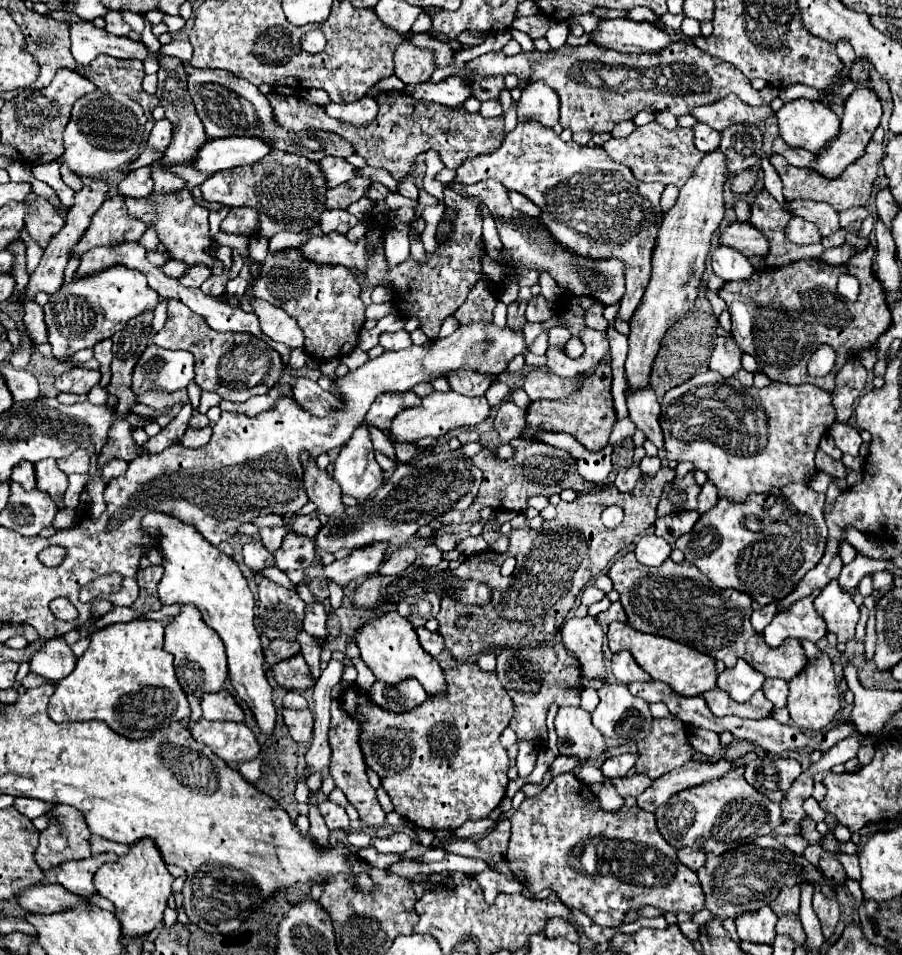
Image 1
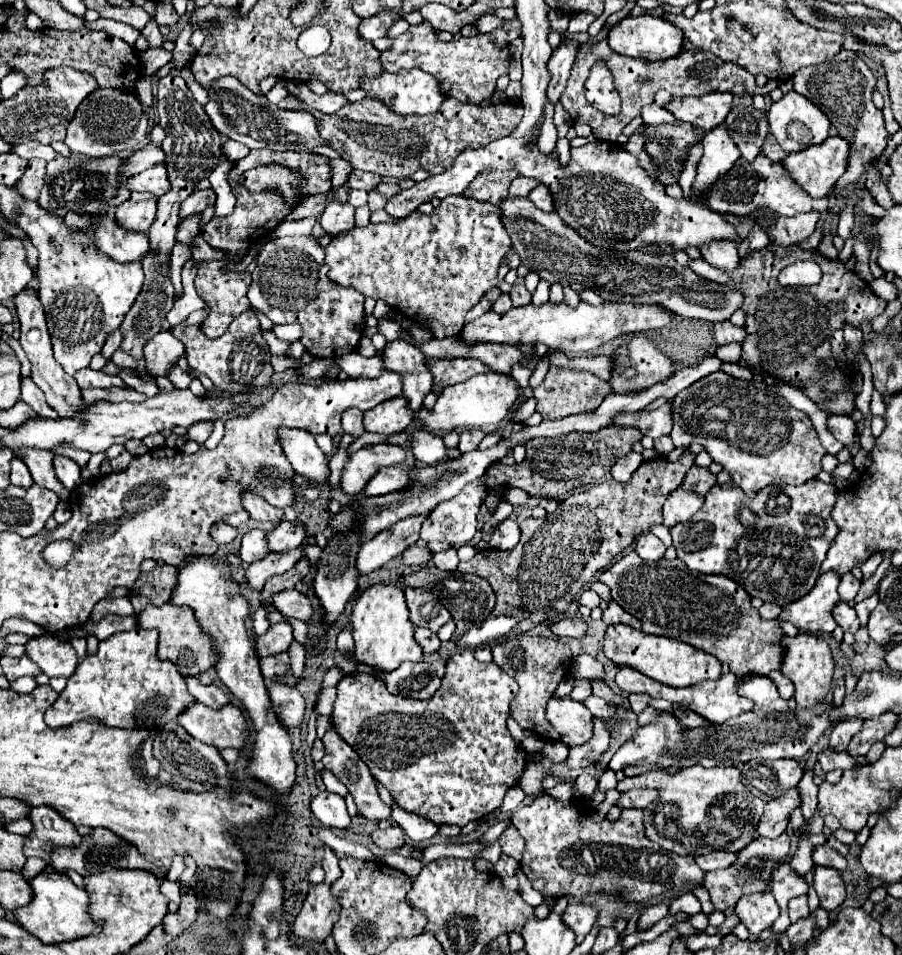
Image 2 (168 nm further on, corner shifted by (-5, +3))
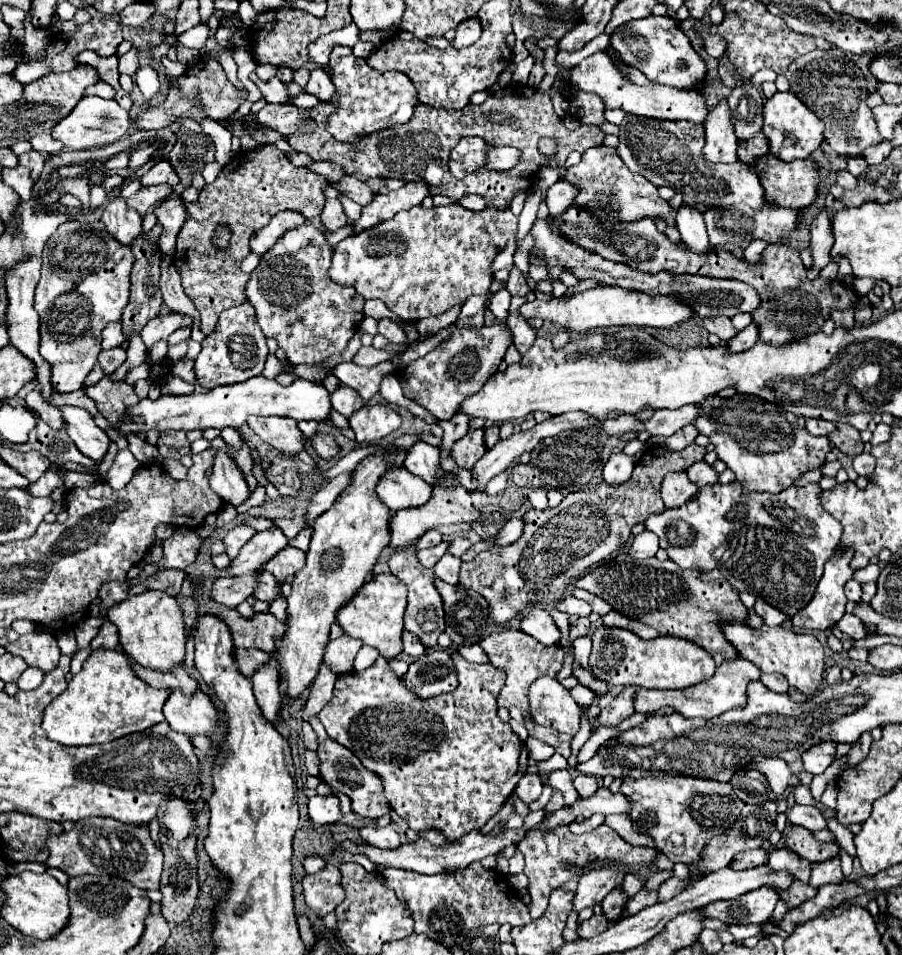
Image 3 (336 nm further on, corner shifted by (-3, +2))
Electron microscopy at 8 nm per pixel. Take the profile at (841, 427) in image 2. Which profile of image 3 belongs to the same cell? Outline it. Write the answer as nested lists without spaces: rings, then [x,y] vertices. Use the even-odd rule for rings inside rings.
[[[807,419],[805,425],[811,435],[829,435],[835,429],[835,423],[823,421],[823,419]]]

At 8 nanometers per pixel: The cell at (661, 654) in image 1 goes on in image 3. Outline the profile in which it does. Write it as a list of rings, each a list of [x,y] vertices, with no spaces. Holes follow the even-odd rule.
[[[597,627],[591,635],[593,649],[589,655],[589,667],[595,679],[609,685],[635,685],[643,689],[685,689],[709,679],[715,673],[713,657],[693,641],[675,637],[657,637],[645,641],[627,629]]]

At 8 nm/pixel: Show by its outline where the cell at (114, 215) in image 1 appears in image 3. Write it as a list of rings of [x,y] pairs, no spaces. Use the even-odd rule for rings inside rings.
[[[169,185],[143,187],[143,189],[139,189],[133,197],[127,199],[127,205],[129,205],[131,209],[135,209],[135,211],[143,217],[147,211],[151,211],[151,209],[159,203],[159,199],[165,199],[165,197],[169,197],[171,193],[173,193],[173,187],[169,187]]]

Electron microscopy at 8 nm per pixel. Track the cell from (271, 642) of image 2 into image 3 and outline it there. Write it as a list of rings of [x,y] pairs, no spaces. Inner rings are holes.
[[[227,609],[217,617],[231,629],[235,647],[257,647],[269,655],[275,651],[275,637],[283,635],[285,631],[285,625],[279,623],[271,613],[255,613],[253,617],[245,619],[235,609]]]

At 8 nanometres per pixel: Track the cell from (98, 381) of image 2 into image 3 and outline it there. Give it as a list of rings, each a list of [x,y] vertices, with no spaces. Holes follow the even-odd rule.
[[[103,377],[95,387],[85,389],[85,393],[97,403],[99,413],[111,423],[123,417],[123,409],[139,403],[139,397],[133,391],[133,385],[121,381],[113,383],[109,377]]]

